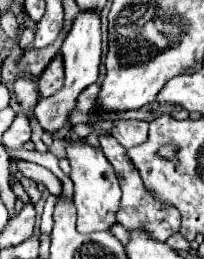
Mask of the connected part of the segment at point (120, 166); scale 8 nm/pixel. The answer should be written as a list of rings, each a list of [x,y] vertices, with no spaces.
[[[101,133],[99,135],[99,143],[101,143],[101,151],[107,157],[107,161],[113,165],[115,175],[119,179],[121,191],[123,191],[123,199],[121,199],[121,209],[119,209],[119,223],[127,229],[127,231],[147,231],[151,239],[155,241],[167,241],[173,233],[179,231],[179,211],[177,209],[163,209],[163,205],[159,205],[159,201],[155,201],[155,197],[151,197],[147,193],[147,189],[143,189],[143,181],[139,181],[139,173],[135,169],[135,165],[131,165],[131,159],[127,157],[125,149],[109,135],[109,133]]]

